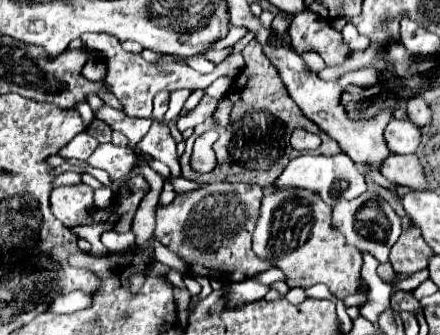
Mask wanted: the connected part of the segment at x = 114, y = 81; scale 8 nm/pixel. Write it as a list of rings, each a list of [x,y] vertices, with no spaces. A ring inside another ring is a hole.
[[[82,34],[82,44],[84,44],[86,50],[96,52],[102,58],[102,62],[108,68],[104,84],[108,84],[112,94],[122,102],[124,112],[131,117],[150,118],[154,94],[160,92],[160,90],[167,90],[169,92],[176,90],[176,88],[189,89],[191,91],[205,90],[216,78],[238,74],[242,70],[242,66],[244,66],[242,56],[240,54],[232,54],[224,62],[220,62],[216,66],[216,70],[212,70],[210,74],[200,74],[200,72],[192,70],[190,66],[178,64],[178,62],[170,62],[170,64],[152,64],[152,62],[146,62],[140,54],[126,52],[120,46],[120,40],[110,36],[110,34]]]

